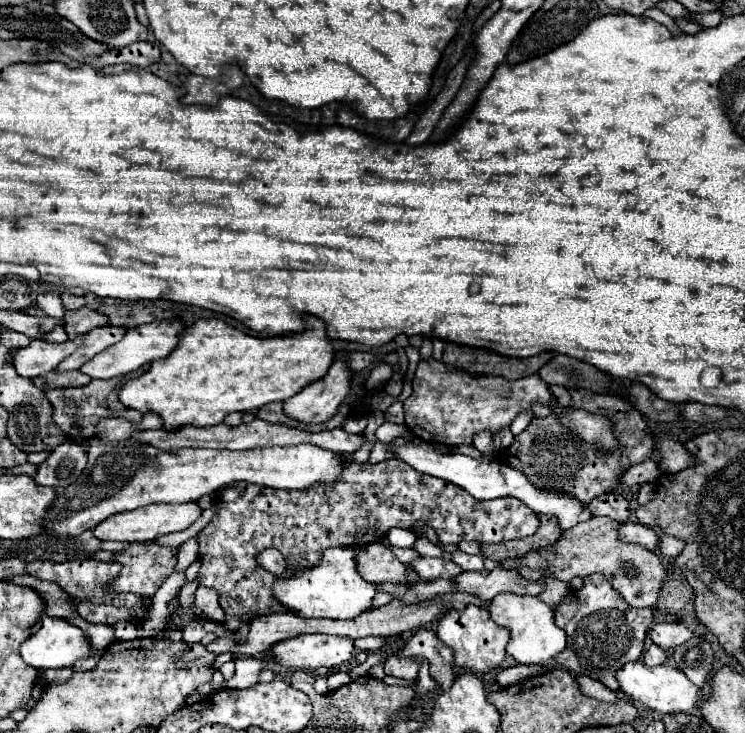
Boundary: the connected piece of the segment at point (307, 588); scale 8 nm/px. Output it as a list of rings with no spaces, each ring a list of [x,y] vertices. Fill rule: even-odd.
[[[336,547],[326,549],[322,561],[314,569],[298,571],[294,575],[286,575],[286,565],[278,565],[276,577],[284,577],[272,585],[274,597],[302,617],[328,617],[328,619],[354,619],[360,613],[372,611],[372,601],[378,593],[376,583],[362,579],[358,573],[358,565],[354,559],[354,549]]]

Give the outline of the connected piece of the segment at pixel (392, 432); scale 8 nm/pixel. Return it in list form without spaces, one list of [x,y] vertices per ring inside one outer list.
[[[384,421],[384,423],[378,427],[376,437],[378,437],[378,441],[382,441],[382,443],[392,443],[392,441],[396,439],[396,425]]]

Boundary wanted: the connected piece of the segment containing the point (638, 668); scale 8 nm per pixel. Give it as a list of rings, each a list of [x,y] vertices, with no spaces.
[[[640,661],[636,663],[626,663],[622,669],[616,673],[620,689],[628,693],[632,699],[642,703],[648,709],[660,711],[660,713],[692,713],[700,707],[700,703],[706,699],[706,695],[696,687],[680,669],[670,667],[670,665],[660,665],[660,667],[648,667]]]

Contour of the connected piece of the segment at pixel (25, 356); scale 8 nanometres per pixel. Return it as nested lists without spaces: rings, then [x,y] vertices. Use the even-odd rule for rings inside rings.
[[[84,335],[68,339],[64,343],[48,343],[44,339],[32,339],[28,347],[18,349],[14,355],[14,367],[22,377],[38,377],[56,371],[56,367],[84,343]]]

